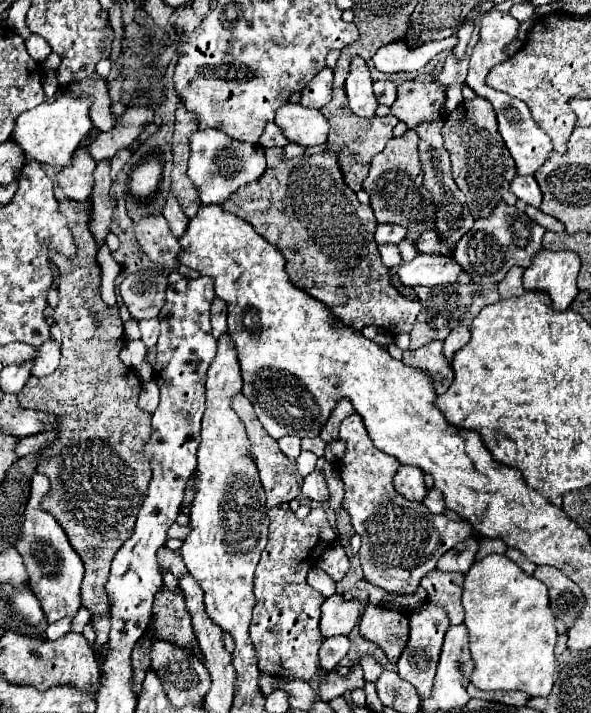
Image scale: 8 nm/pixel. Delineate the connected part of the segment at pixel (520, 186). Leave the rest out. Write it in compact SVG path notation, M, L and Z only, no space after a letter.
M515 176L511 184L511 192L525 204L531 204L535 208L539 208L541 204L541 190L535 176Z

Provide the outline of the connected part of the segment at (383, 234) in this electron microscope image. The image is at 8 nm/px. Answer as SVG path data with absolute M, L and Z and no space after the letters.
M379 224L377 232L375 232L375 240L377 244L399 244L405 238L405 228L401 228L399 224Z

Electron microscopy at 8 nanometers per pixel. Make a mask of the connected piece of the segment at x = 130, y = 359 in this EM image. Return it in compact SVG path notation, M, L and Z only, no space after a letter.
M133 340L133 342L127 342L127 346L121 350L121 360L127 366L137 368L137 366L141 366L141 362L145 358L145 352L147 352L147 348L145 348L143 340Z

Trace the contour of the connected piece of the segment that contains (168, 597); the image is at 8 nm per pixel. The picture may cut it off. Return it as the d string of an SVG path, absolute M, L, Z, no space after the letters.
M163 586L157 592L153 600L153 616L147 634L193 652L191 640L195 640L197 636L193 632L191 616L185 608L185 598L181 596L181 588L171 592L167 586Z

